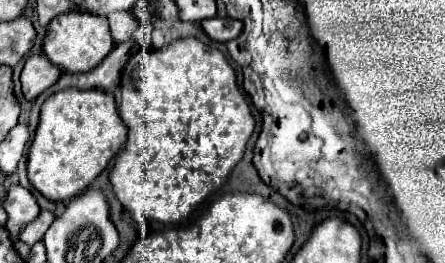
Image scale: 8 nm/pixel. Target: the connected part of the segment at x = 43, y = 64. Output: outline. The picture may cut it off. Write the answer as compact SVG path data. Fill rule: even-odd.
M30 56L20 74L20 82L24 86L26 100L36 100L44 90L56 84L60 78L60 70L48 62L46 56Z

